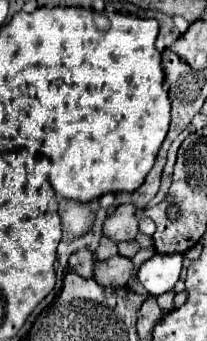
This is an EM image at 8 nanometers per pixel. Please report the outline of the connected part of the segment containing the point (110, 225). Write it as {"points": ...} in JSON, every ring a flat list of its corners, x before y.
{"points":[[120,205,104,223,104,235,114,241,132,241,138,233,136,205]]}

